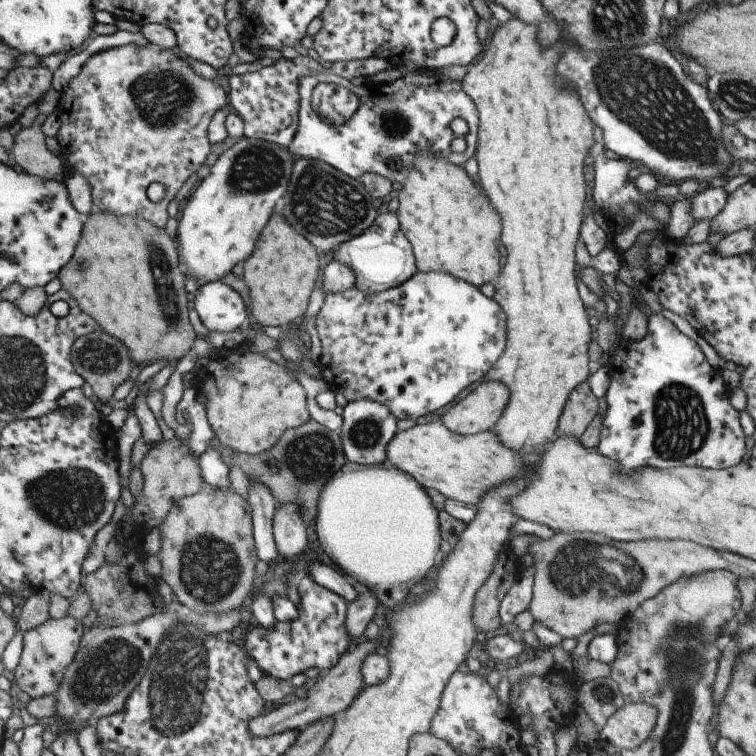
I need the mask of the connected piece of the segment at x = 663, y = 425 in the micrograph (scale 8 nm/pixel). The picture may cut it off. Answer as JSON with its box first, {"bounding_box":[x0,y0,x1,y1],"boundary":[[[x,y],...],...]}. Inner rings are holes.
{"bounding_box":[597,313,749,472],"boundary":[[[649,313],[648,318],[648,334],[642,340],[622,339],[608,361],[609,386],[605,395],[608,410],[597,452],[620,462],[624,472],[642,466],[672,468],[694,464],[706,469],[726,469],[739,464],[749,452],[739,414],[730,404],[731,388],[723,380],[723,370],[712,368],[699,345],[662,314]]]}

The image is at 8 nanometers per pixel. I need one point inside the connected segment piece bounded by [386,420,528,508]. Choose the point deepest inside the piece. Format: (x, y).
(463, 468)

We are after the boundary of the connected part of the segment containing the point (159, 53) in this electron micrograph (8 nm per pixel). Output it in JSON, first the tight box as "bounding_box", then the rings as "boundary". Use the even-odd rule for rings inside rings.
{"bounding_box":[55,44,229,228],"boundary":[[[128,44],[118,48],[110,48],[102,50],[98,54],[90,56],[86,60],[86,64],[82,66],[80,74],[70,80],[68,86],[62,91],[57,109],[55,111],[58,120],[60,120],[60,129],[57,140],[60,144],[58,158],[61,160],[65,173],[63,174],[66,180],[75,173],[80,173],[85,177],[90,185],[93,208],[100,212],[108,212],[112,216],[140,216],[148,222],[154,224],[158,228],[166,228],[168,221],[168,206],[174,200],[182,185],[194,174],[199,168],[205,164],[206,157],[211,153],[211,144],[208,140],[208,128],[212,118],[220,108],[229,106],[229,99],[218,82],[218,77],[214,80],[206,80],[202,76],[198,76],[190,64],[182,58],[178,58],[178,54],[170,52],[170,49],[160,50],[158,47],[138,46],[137,44]],[[152,183],[159,183],[165,188],[166,195],[159,202],[149,200],[147,190]]]}

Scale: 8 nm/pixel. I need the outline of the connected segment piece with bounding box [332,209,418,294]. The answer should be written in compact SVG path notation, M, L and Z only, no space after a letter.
M382 209L382 214L376 217L374 224L365 232L340 244L332 257L354 272L355 286L358 286L360 290L366 290L368 294L395 288L418 273L412 244L402 234L396 213L385 209Z

